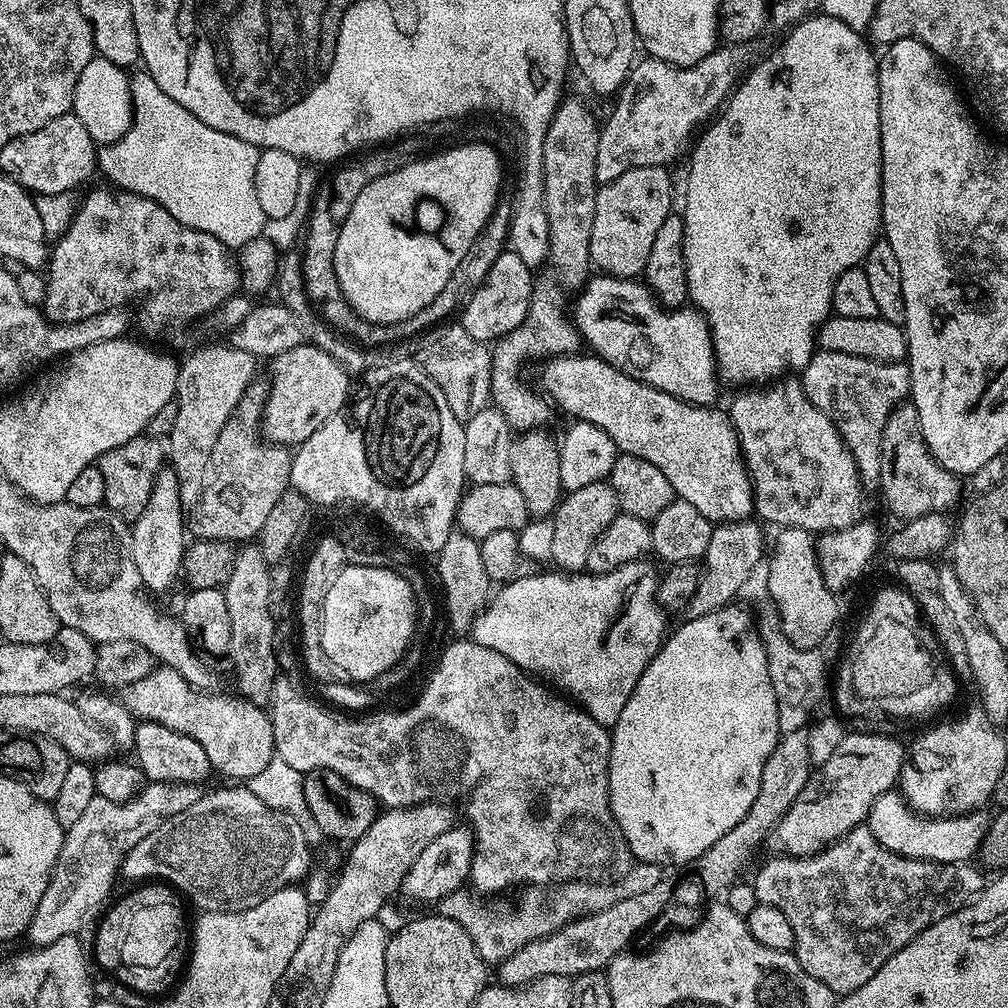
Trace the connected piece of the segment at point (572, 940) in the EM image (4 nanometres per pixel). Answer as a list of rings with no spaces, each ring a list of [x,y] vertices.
[[[667,879],[658,882],[650,890],[642,894],[630,894],[630,898],[622,898],[614,902],[614,906],[606,906],[606,910],[598,910],[589,916],[579,916],[578,919],[564,924],[549,936],[522,946],[510,958],[498,965],[499,983],[506,988],[523,988],[543,976],[567,976],[575,978],[587,972],[598,972],[607,969],[608,964],[619,952],[625,951],[632,939],[649,927],[658,918],[670,898],[673,885]]]

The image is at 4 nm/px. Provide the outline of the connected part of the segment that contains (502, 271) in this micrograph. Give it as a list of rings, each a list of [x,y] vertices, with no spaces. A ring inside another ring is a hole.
[[[504,250],[494,256],[488,264],[488,273],[484,281],[471,289],[467,297],[468,305],[465,306],[462,317],[466,334],[481,342],[495,342],[506,334],[518,330],[518,326],[522,326],[530,310],[532,301],[533,269],[528,268],[526,262],[522,262],[522,258],[518,258],[518,254],[510,250]]]

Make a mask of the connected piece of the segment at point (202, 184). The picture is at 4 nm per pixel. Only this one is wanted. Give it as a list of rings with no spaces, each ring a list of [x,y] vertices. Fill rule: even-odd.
[[[143,70],[137,72],[137,76],[133,75],[128,82],[130,94],[132,95],[132,124],[126,130],[126,134],[122,134],[122,138],[118,138],[113,144],[103,145],[99,149],[99,175],[104,175],[109,180],[107,183],[117,189],[125,192],[135,192],[137,196],[150,198],[158,206],[166,209],[179,224],[185,224],[187,228],[200,230],[214,238],[218,238],[218,242],[222,242],[230,250],[239,250],[244,245],[249,244],[251,240],[261,239],[266,223],[262,206],[258,206],[258,194],[256,193],[256,171],[258,170],[258,158],[260,157],[261,149],[241,144],[231,138],[225,138],[222,130],[214,130],[214,126],[206,126],[206,122],[194,118],[194,114],[190,114],[190,110],[186,110],[186,106],[178,106],[178,102],[174,102],[174,98],[170,98],[170,94],[166,94],[166,90],[162,90],[162,86],[158,86],[158,82],[154,82],[154,78],[150,78],[148,72]]]

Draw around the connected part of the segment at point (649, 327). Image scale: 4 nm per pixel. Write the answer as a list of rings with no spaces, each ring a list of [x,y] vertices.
[[[596,274],[585,283],[584,287],[579,289],[578,295],[574,300],[574,308],[576,304],[576,316],[574,312],[574,323],[576,331],[579,332],[581,341],[585,345],[589,344],[591,351],[600,359],[605,360],[610,366],[614,366],[618,370],[622,370],[622,374],[626,374],[635,380],[641,380],[643,384],[654,386],[658,390],[662,390],[666,394],[670,394],[674,398],[684,400],[688,404],[703,404],[712,406],[717,403],[716,400],[716,384],[718,385],[718,369],[716,367],[716,351],[712,348],[712,331],[708,329],[708,323],[704,321],[704,316],[701,312],[697,312],[695,307],[680,306],[675,310],[669,310],[665,305],[661,304],[652,294],[652,289],[647,284],[639,279],[623,280],[621,276],[606,276]]]

